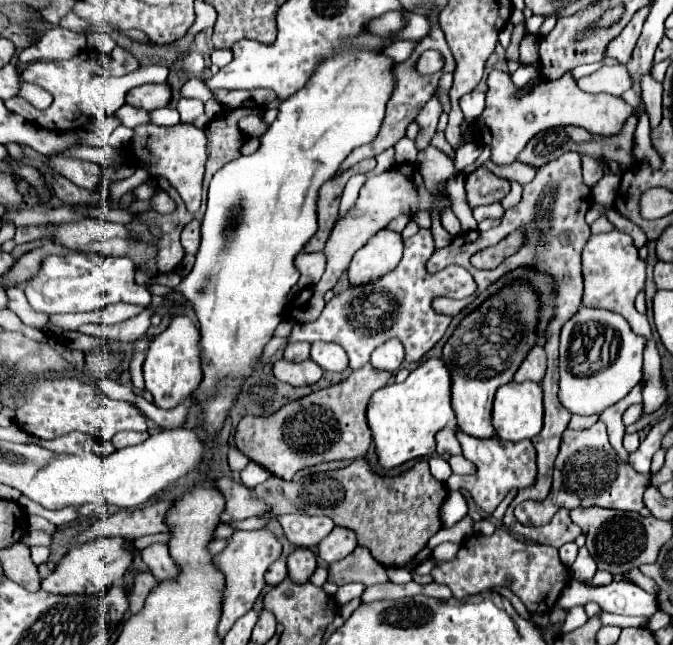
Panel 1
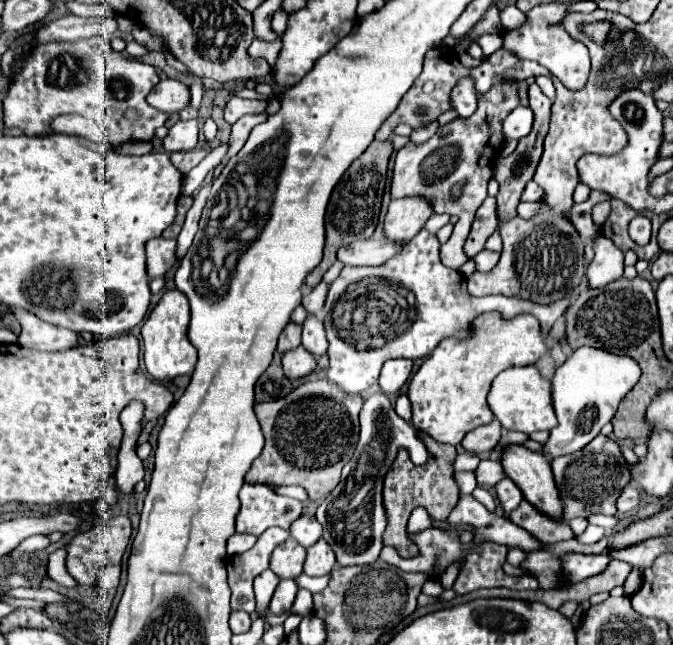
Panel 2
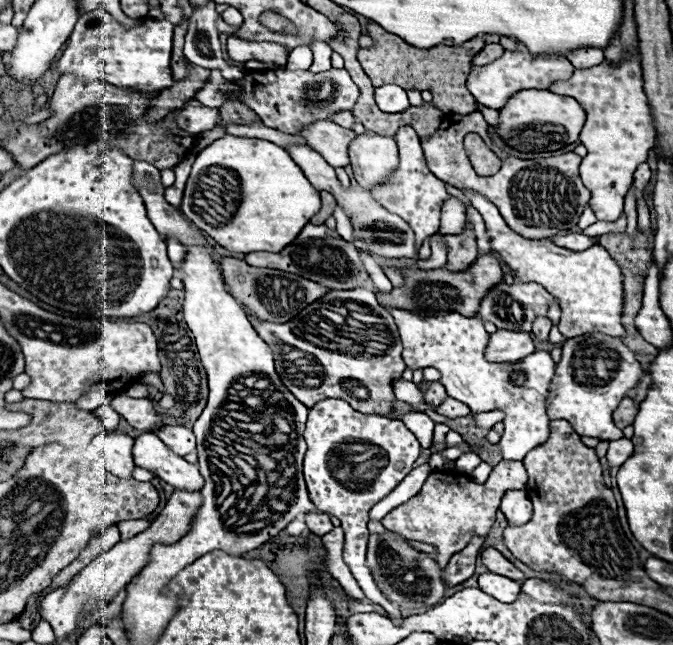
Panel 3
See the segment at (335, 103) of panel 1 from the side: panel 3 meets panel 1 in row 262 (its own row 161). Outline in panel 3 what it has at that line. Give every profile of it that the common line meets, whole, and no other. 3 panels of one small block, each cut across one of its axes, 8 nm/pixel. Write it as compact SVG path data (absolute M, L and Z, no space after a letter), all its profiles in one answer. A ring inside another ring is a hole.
M230 134L220 140L214 140L196 156L180 206L184 216L208 236L212 236L222 248L240 254L264 250L280 252L280 248L286 248L302 232L304 224L310 222L318 208L318 192L310 186L302 168L290 158L284 148L268 140L238 138ZM208 166L232 168L240 180L242 198L222 202L206 198L202 190L202 176L208 174Z

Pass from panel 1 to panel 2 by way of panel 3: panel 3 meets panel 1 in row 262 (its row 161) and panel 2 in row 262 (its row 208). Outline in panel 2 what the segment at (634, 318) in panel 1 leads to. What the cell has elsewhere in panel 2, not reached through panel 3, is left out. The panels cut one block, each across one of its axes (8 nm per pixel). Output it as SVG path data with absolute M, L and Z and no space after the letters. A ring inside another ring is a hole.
M606 236L594 238L594 252L596 252L596 258L588 266L586 274L590 278L590 288L604 288L606 284L622 276L624 254Z

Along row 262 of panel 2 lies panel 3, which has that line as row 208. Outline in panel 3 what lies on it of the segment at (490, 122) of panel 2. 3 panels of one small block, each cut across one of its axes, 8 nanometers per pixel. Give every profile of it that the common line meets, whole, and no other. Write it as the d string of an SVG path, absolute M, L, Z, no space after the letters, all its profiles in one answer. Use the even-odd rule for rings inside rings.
M450 198L442 208L440 234L458 234L464 230L464 224L466 224L464 204L458 198Z

